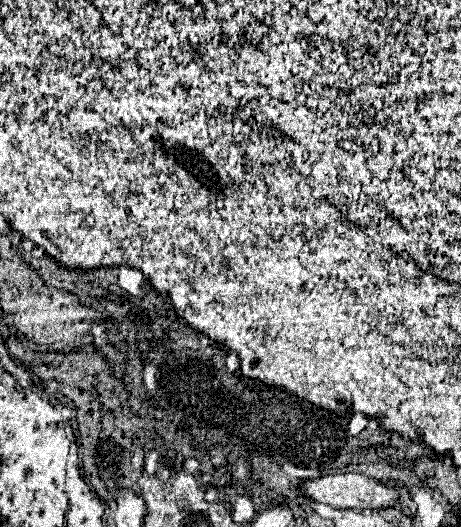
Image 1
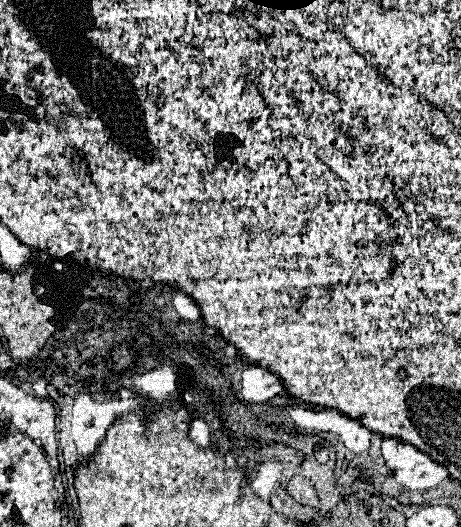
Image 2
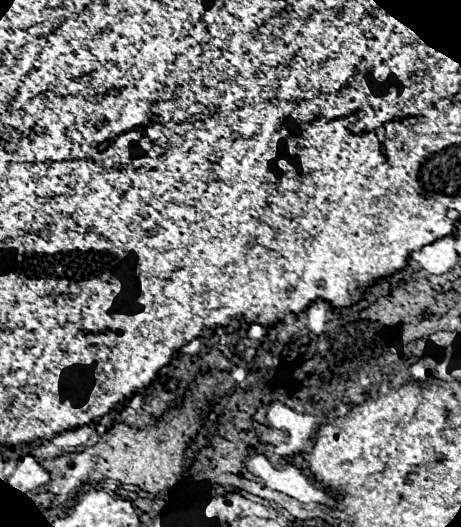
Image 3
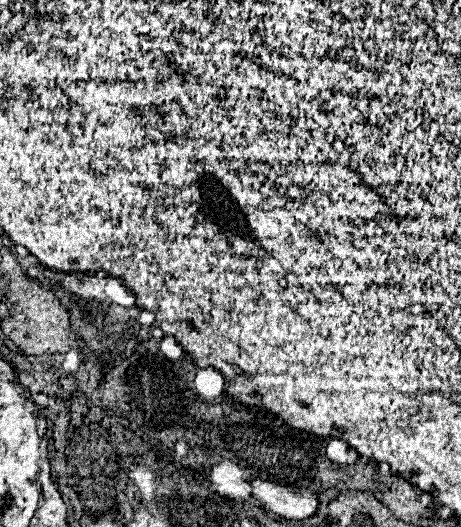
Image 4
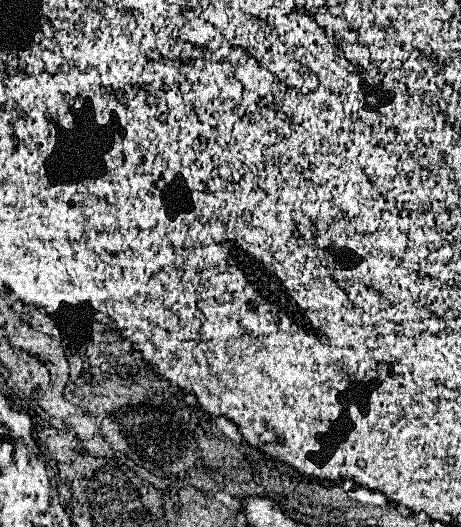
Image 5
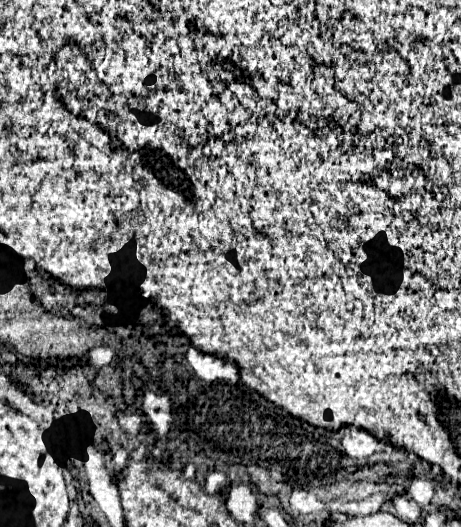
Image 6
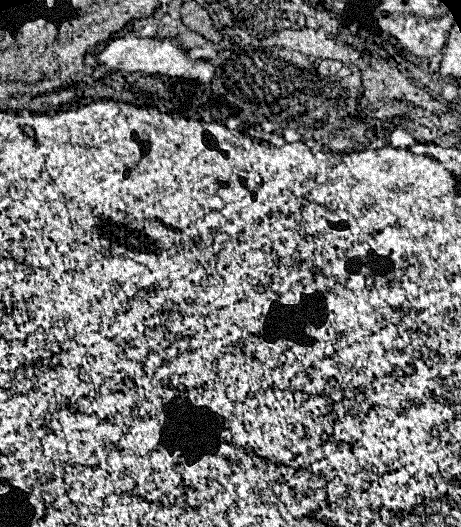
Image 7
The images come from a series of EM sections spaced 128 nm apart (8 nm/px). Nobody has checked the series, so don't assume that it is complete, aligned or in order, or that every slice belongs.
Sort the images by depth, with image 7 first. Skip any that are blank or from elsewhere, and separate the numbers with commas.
7, 5, 4, 1, 6, 3, 2

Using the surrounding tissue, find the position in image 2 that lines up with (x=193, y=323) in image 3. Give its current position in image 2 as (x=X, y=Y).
(x=171, y=293)

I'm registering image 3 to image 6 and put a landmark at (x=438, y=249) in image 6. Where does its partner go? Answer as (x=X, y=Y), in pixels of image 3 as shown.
(x=337, y=85)

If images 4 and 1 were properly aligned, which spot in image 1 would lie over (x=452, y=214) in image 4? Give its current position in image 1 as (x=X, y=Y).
(x=455, y=192)

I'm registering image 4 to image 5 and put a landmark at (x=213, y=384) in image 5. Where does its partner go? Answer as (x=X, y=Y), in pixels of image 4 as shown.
(x=198, y=346)

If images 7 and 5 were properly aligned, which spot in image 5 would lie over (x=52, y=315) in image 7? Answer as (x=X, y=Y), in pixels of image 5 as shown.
(x=424, y=306)

